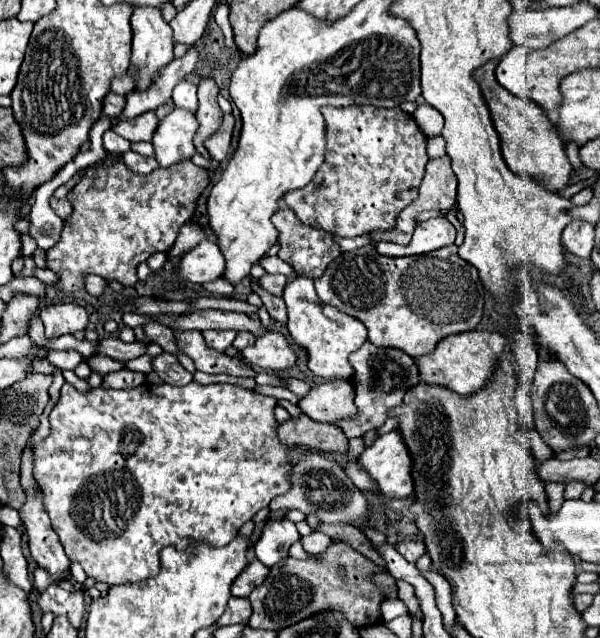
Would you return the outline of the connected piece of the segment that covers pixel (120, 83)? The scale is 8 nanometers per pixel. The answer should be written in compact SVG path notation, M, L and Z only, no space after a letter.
M131 69L125 73L125 75L121 75L119 79L115 79L115 83L111 83L111 91L113 93L123 93L123 95L127 95L129 91L133 91L133 79L131 79Z

